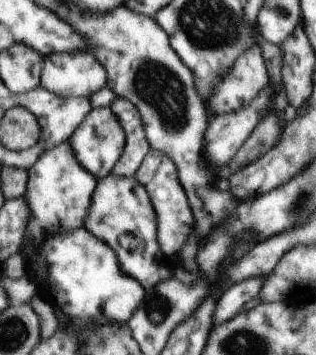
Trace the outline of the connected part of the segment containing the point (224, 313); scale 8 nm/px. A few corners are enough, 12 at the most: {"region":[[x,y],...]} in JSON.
{"region":[[267,276],[229,286],[218,299],[214,326],[241,313]]}

